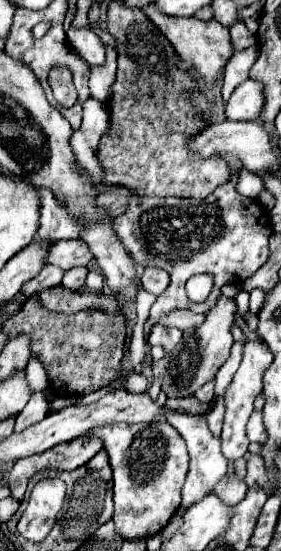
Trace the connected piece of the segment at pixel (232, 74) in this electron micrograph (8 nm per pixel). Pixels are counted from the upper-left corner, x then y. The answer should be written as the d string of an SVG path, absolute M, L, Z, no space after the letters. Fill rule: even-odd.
M246 47L242 51L236 51L230 59L230 63L226 65L226 71L224 71L224 87L222 87L222 97L224 101L230 99L232 91L244 83L248 79L248 71L250 67L254 65L254 59L258 55L258 49L256 47Z

